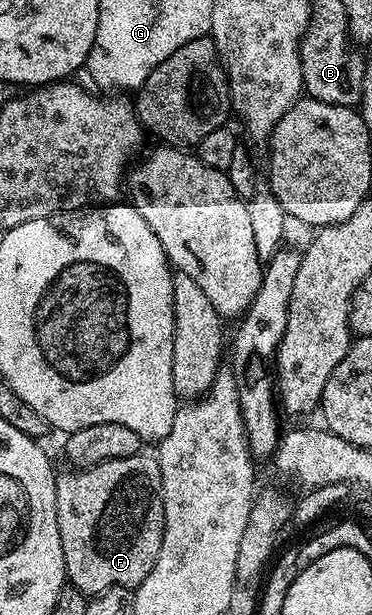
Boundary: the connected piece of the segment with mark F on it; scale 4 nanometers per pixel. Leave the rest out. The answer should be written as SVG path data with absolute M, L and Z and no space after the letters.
M153 454L109 459L91 467L69 469L57 476L56 525L60 529L60 545L64 549L66 577L69 586L87 597L102 595L113 587L137 589L152 573L164 537L164 505L160 465Z

